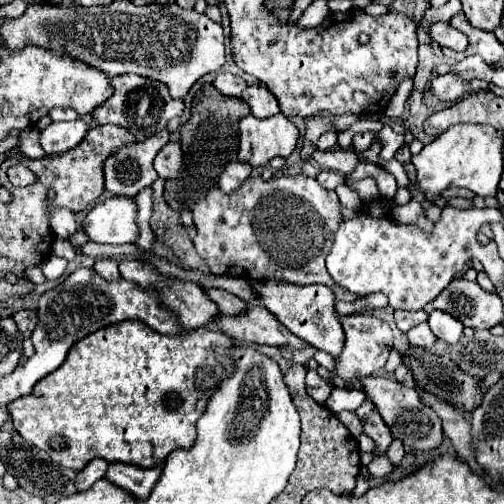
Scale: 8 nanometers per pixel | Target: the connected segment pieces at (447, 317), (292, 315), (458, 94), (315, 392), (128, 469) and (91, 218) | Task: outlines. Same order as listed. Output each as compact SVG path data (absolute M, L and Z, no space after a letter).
M431 310L427 324L439 340L449 342L449 344L457 342L463 334L463 324L457 318L453 318L451 314L441 312L441 310Z
M267 280L263 284L261 282L251 282L251 284L259 294L257 304L263 304L289 332L293 332L313 348L331 354L333 360L337 362L337 356L341 356L341 348L345 344L345 334L343 334L339 316L333 308L335 296L327 286L317 286L317 284L295 286L287 282L275 282L275 280Z
M449 72L445 76L435 76L429 84L429 92L445 102L457 102L467 94L487 90L487 88L489 86L481 84L481 80L469 80L469 84L465 84L463 80L457 80L457 76L453 76L453 72Z
M309 370L307 372L307 394L315 400L315 402L319 402L319 404L323 404L329 396L331 396L331 392L333 392L333 384L331 382L327 382L325 378L321 378L315 370Z
M113 462L107 470L107 480L111 480L113 484L129 490L135 498L139 500L147 500L157 478L161 476L163 466L153 466L153 468L137 468L133 464L121 464L121 462Z
M115 196L105 200L87 214L83 222L83 232L91 242L97 244L125 244L137 240L135 224L137 208L135 200Z

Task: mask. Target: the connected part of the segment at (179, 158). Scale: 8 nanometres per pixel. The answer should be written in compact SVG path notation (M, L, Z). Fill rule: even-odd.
M179 142L165 144L165 148L155 158L155 170L163 180L177 180L177 176L181 176L179 172L183 170L183 152Z

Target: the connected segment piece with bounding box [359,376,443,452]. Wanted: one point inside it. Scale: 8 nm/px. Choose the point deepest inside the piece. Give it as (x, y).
(416, 425)

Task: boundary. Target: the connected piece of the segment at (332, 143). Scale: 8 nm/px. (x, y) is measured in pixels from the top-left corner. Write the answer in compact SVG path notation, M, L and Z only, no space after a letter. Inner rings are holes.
M333 130L325 132L325 134L319 138L319 142L317 142L317 148L319 148L321 152L335 150L335 146L337 146L337 132L333 132Z

